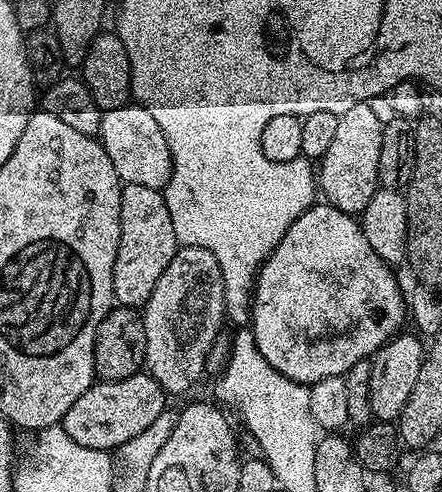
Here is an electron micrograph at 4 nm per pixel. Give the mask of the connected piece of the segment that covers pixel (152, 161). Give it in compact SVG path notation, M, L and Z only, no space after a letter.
M128 103L124 107L105 110L97 136L104 151L108 151L108 159L112 159L112 167L116 167L119 181L127 185L165 190L172 175L168 139L164 139L164 131L160 131L156 119L152 119L142 105Z

